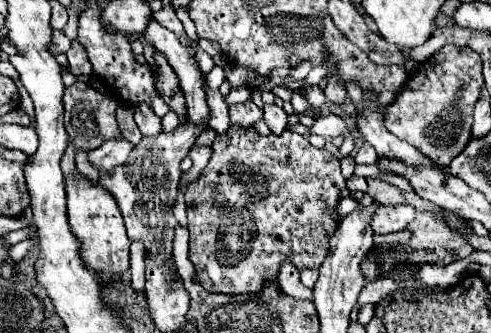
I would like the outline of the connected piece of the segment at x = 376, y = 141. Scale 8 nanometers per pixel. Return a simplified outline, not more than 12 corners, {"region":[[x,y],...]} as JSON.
{"region":[[379,111],[357,115],[359,133],[379,155],[437,167],[383,125]]}

